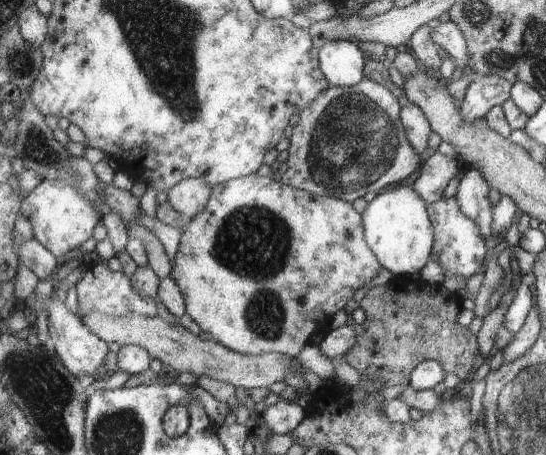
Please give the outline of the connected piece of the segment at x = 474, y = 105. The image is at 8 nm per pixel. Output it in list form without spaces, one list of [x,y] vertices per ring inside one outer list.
[[[475,75],[462,102],[464,122],[472,122],[473,118],[484,119],[492,109],[499,108],[510,98],[512,85],[500,76]]]

